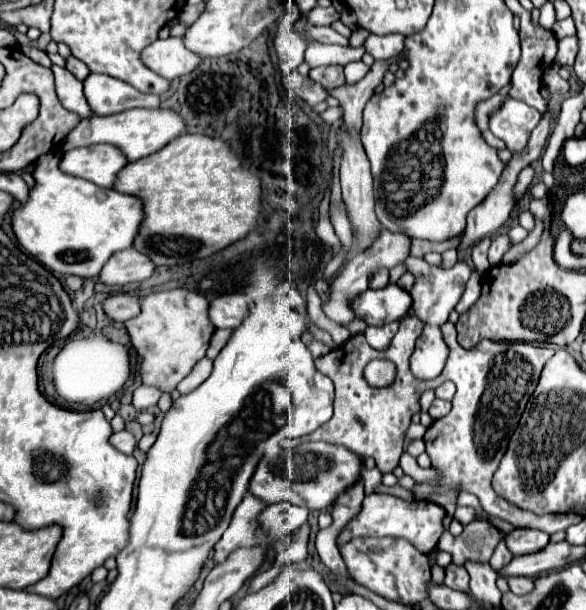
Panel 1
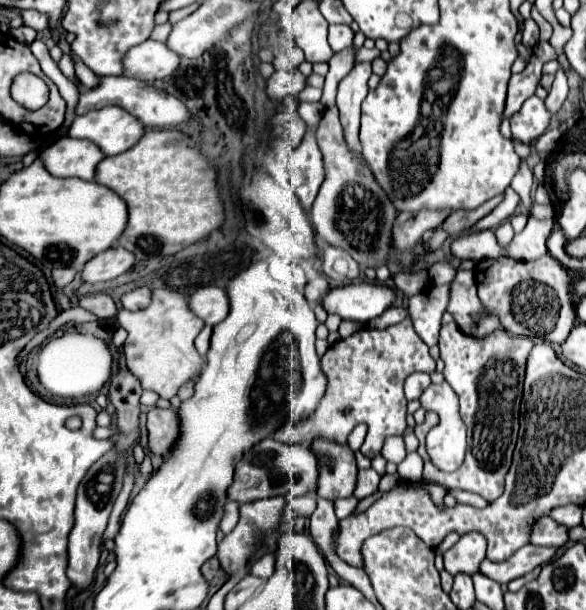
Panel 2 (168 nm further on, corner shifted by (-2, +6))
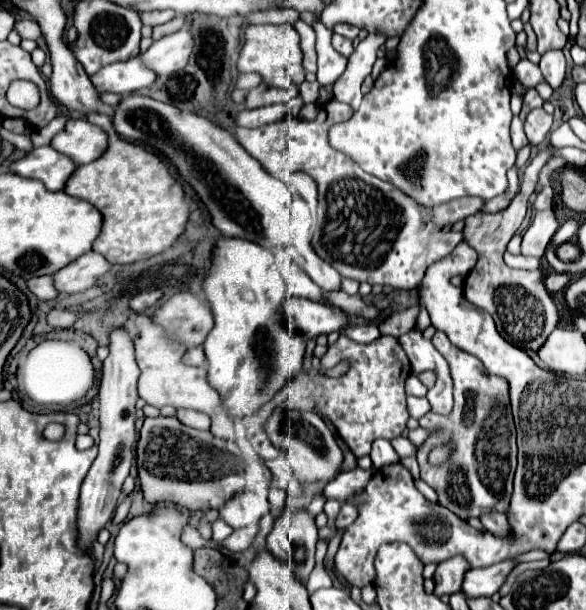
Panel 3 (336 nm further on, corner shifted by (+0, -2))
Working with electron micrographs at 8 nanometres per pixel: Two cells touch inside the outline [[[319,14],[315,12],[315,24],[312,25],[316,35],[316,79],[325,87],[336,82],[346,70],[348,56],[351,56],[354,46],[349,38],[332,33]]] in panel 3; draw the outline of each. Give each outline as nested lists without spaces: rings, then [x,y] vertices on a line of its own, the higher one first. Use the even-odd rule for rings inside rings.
[[[315,12],[315,24],[312,25],[316,35],[316,56],[317,56],[317,81],[321,86],[333,84],[341,77],[346,70],[348,57],[343,56],[332,46],[332,31],[325,26],[319,18],[318,12]]]
[[[332,33],[332,46],[337,51],[337,53],[343,56],[351,56],[354,51],[354,46],[352,41],[345,36],[340,36],[340,34]]]

